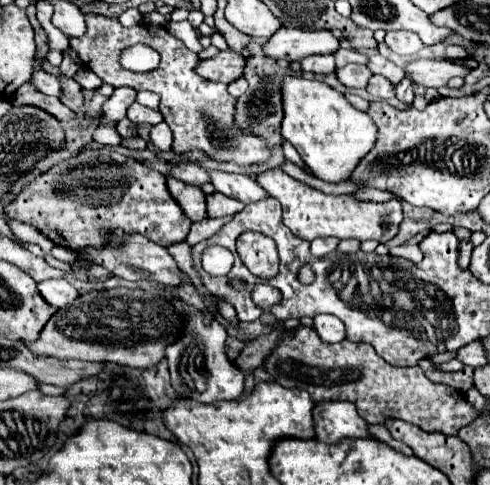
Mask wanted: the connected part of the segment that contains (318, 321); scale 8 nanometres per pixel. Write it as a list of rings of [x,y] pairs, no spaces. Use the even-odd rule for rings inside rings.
[[[320,314],[320,316],[314,316],[312,320],[314,320],[316,334],[324,342],[338,342],[338,340],[344,340],[346,338],[344,324],[336,316],[332,316],[332,314]]]

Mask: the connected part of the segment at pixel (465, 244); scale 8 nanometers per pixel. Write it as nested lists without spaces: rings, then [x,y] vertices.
[[[460,240],[460,246],[458,246],[458,266],[462,270],[468,270],[473,248],[474,246],[470,240]]]

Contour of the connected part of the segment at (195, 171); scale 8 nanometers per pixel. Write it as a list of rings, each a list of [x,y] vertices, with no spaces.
[[[180,162],[178,166],[172,168],[172,176],[184,180],[184,182],[190,182],[190,184],[196,184],[196,186],[204,186],[210,182],[210,176],[208,172],[204,172],[200,166],[196,164],[190,164],[190,162]]]

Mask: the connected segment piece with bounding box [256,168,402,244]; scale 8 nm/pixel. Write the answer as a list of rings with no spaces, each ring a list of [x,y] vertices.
[[[280,168],[268,170],[260,174],[258,184],[270,190],[270,196],[280,200],[284,208],[286,226],[300,236],[302,240],[314,240],[320,236],[336,236],[336,238],[356,238],[356,240],[376,240],[380,244],[392,240],[398,234],[402,222],[402,206],[400,200],[390,200],[384,204],[378,202],[358,202],[350,194],[348,196],[328,196],[320,190],[314,190],[294,178],[290,178]]]

